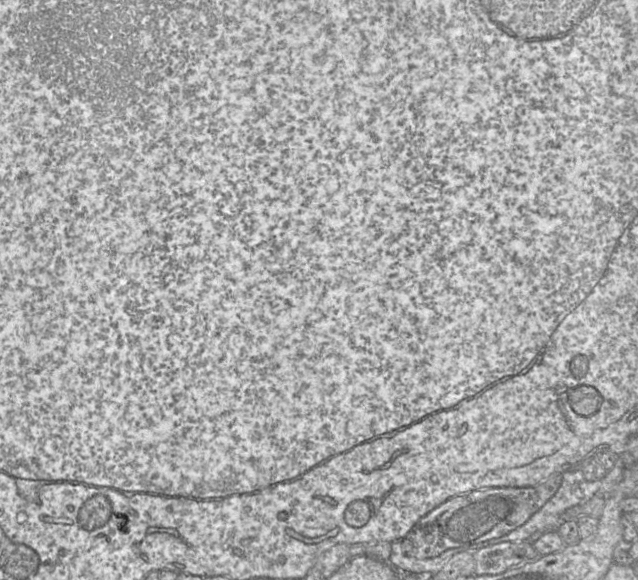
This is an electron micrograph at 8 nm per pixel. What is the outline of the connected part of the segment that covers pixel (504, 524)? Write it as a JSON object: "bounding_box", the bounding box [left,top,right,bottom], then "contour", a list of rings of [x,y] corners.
{"bounding_box":[399,474,562,559],"contour":[[[562,474],[529,487],[494,487],[454,496],[422,517],[399,542],[403,553],[416,559],[432,559],[446,550],[475,545],[502,537],[522,526],[560,488]]]}

